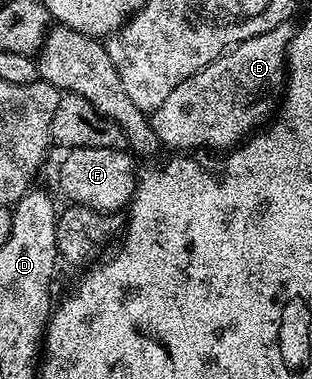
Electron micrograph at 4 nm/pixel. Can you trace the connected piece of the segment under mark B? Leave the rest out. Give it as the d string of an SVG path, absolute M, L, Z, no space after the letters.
M282 22L276 28L260 36L252 36L239 46L221 54L215 62L208 64L196 76L188 76L184 84L175 90L150 115L150 127L156 132L163 147L171 146L174 152L226 152L243 143L251 134L263 129L273 119L276 107L284 93L286 84L286 49L294 35L295 27Z

